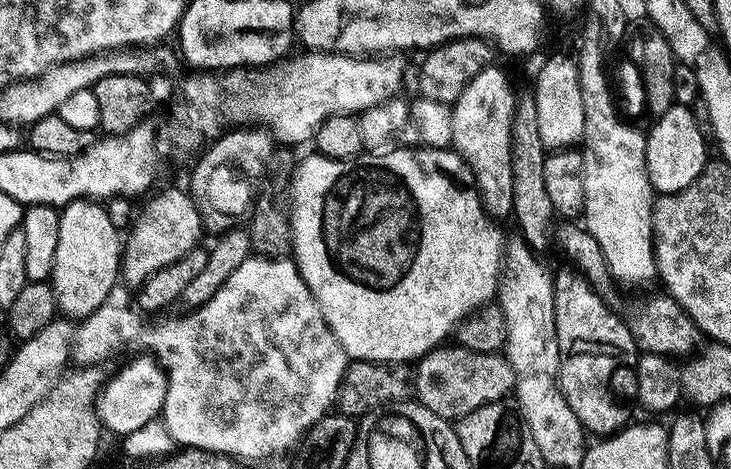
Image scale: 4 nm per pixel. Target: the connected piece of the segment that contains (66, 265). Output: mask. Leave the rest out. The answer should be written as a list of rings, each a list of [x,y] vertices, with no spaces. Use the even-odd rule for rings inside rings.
[[[79,200],[61,211],[62,231],[58,234],[58,258],[50,283],[56,292],[60,312],[73,322],[89,320],[103,304],[113,299],[112,291],[122,280],[125,241],[116,228],[113,213],[103,203]]]

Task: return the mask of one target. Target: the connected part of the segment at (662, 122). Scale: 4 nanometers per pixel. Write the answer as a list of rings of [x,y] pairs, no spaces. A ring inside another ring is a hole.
[[[673,106],[665,116],[655,121],[652,133],[647,133],[646,162],[649,178],[657,193],[673,196],[689,188],[710,163],[709,141],[704,138],[691,107]]]

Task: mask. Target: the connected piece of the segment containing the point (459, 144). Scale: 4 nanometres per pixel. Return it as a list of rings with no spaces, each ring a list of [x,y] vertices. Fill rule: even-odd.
[[[499,66],[488,68],[458,98],[454,105],[454,136],[452,148],[472,167],[476,175],[476,186],[480,189],[480,198],[484,208],[494,220],[504,222],[515,210],[515,174],[514,154],[512,153],[512,135],[518,95],[512,80]]]

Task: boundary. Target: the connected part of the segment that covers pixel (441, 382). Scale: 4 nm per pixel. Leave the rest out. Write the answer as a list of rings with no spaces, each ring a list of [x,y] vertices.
[[[441,346],[419,361],[414,372],[414,396],[438,418],[458,422],[482,406],[509,399],[516,391],[516,372],[500,354],[478,354],[459,346]]]

